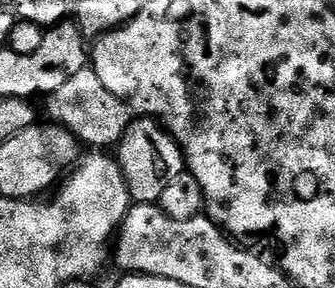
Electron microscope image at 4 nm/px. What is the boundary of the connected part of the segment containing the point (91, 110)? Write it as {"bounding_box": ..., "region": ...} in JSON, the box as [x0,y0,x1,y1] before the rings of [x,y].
{"bounding_box":[48,67,134,147],"region":[[[91,67],[78,71],[78,75],[73,75],[64,86],[58,87],[58,91],[51,94],[48,103],[48,109],[52,112],[51,120],[63,129],[69,129],[76,140],[85,146],[92,145],[88,147],[119,146],[124,132],[128,130],[128,124],[134,119],[124,101],[118,99],[118,95],[106,91],[102,79],[98,79]]]}

